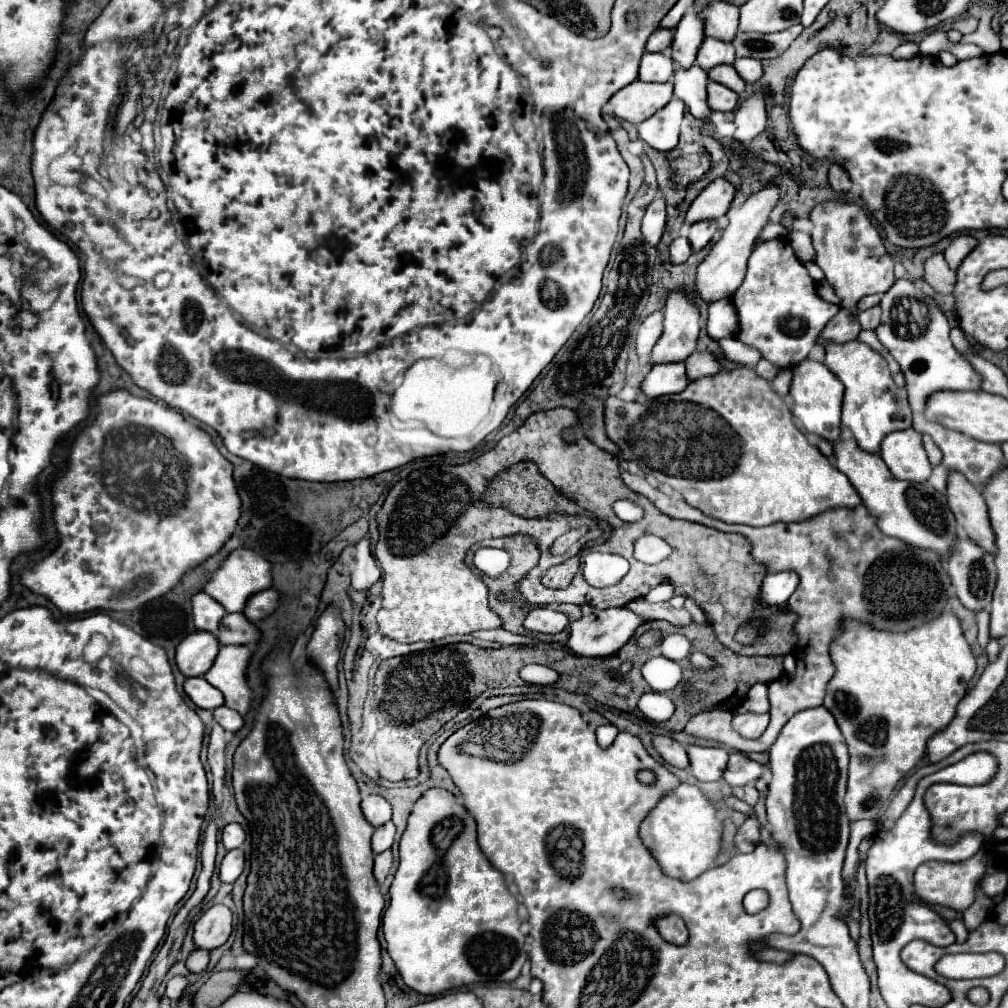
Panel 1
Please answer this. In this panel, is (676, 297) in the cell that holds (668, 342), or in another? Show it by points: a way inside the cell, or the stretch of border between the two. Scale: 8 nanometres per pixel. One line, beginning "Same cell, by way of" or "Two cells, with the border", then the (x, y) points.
Same cell, by way of (680, 320)

